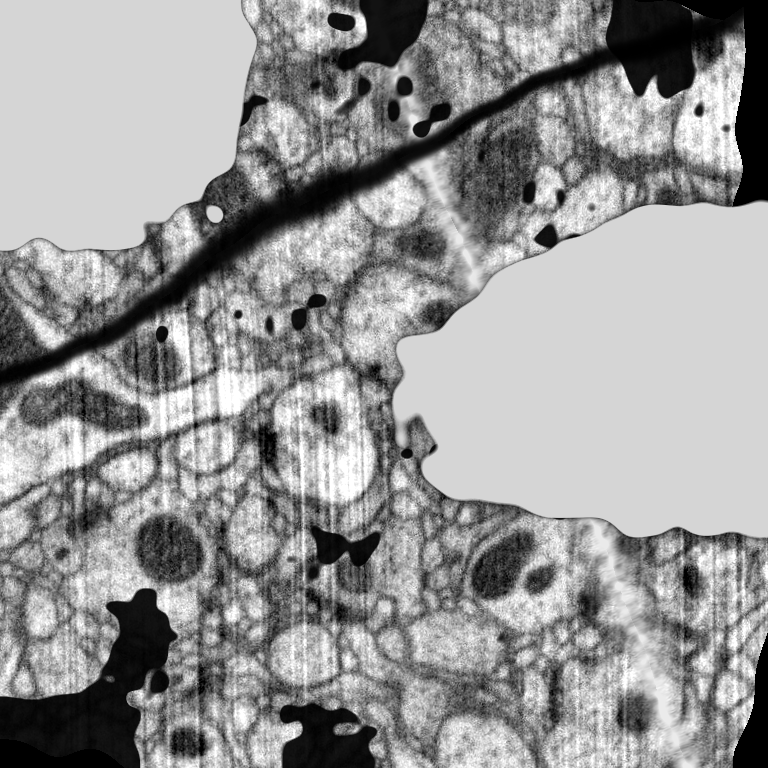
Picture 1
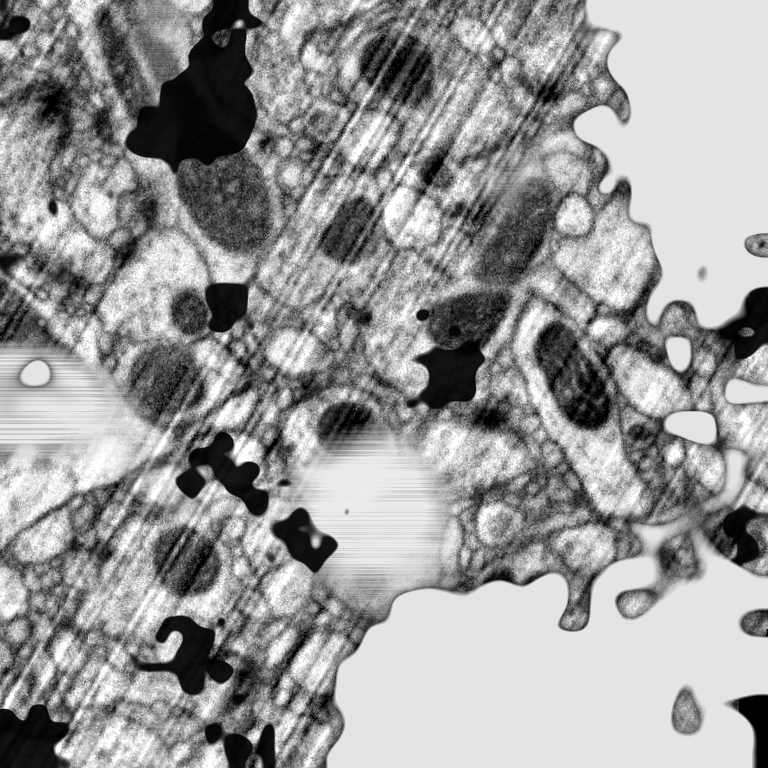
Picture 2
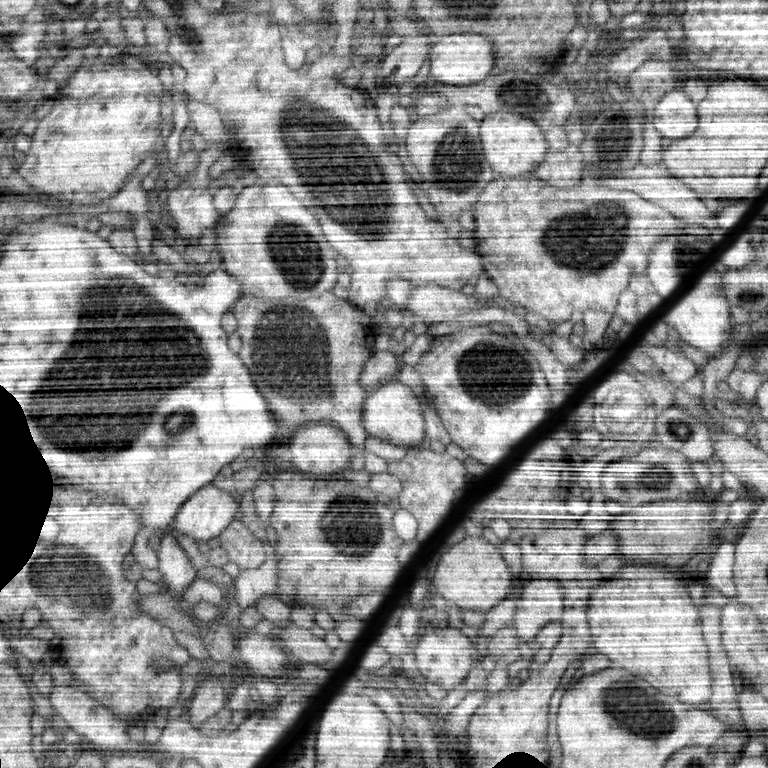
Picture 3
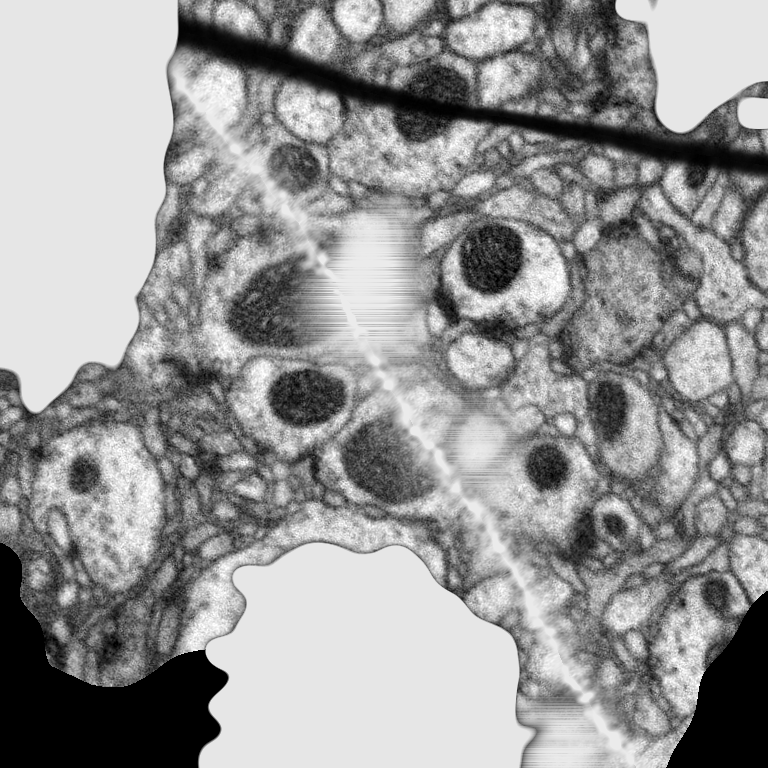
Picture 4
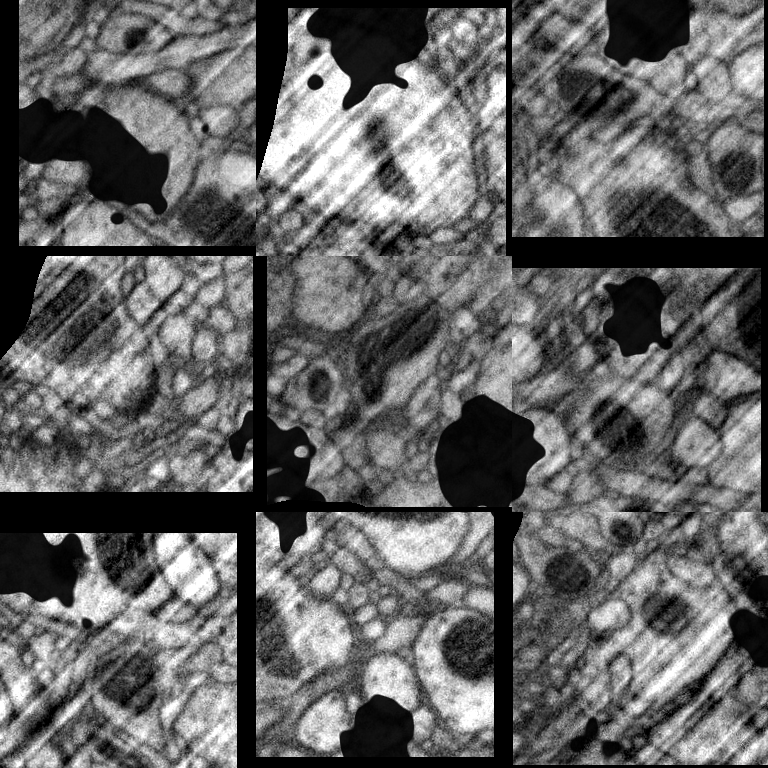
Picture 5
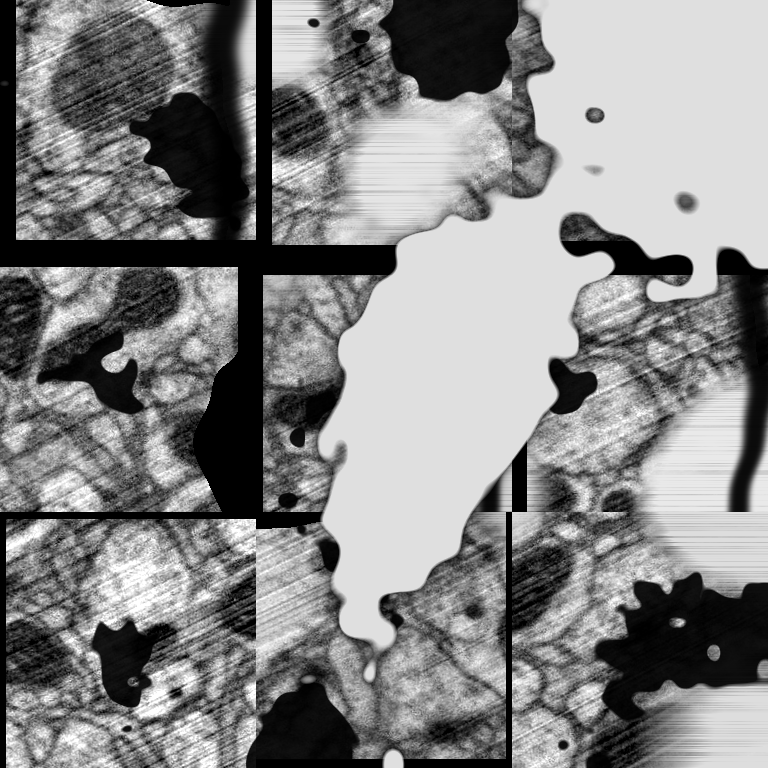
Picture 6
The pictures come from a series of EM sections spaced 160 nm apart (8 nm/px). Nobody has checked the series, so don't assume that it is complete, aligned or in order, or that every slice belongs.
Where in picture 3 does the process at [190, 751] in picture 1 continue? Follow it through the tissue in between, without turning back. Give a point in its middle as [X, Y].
[355, 739]

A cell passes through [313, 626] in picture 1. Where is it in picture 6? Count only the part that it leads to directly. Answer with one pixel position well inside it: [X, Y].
[599, 299]

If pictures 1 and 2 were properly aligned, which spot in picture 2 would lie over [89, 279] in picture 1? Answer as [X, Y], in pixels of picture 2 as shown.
[83, 262]

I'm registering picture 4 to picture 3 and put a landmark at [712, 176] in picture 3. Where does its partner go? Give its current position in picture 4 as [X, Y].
[424, 10]

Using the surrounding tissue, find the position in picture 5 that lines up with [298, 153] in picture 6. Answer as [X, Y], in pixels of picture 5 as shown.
[712, 609]

